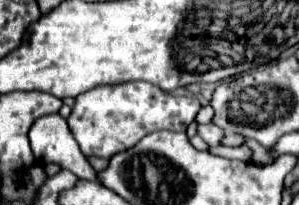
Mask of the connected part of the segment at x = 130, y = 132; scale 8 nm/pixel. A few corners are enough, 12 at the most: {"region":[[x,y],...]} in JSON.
{"region":[[149,82],[75,98],[69,130],[111,158],[157,130],[183,132],[199,102]]}

